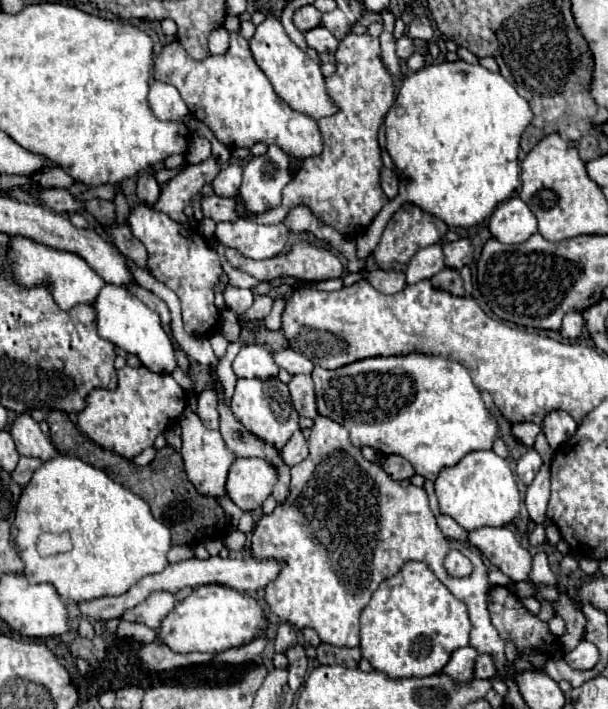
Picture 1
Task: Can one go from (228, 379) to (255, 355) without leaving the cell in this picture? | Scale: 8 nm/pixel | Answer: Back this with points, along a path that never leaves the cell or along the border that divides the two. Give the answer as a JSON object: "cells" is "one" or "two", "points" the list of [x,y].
{"cells":"two","points":[[238,379],[236,374],[234,374],[234,370],[232,370],[232,362],[234,362],[234,358],[236,358],[244,344]]}

